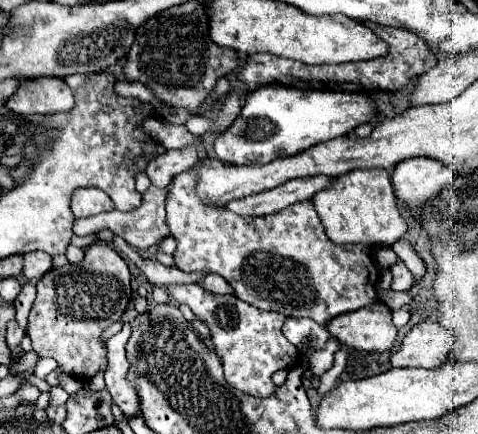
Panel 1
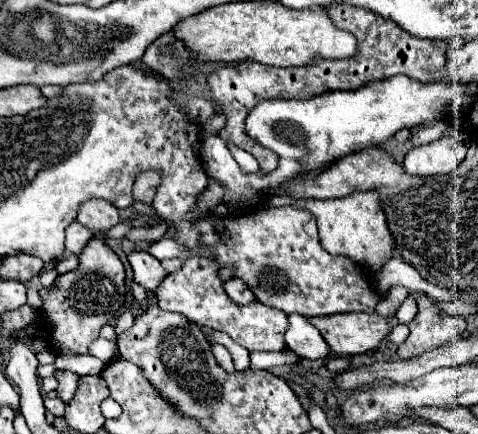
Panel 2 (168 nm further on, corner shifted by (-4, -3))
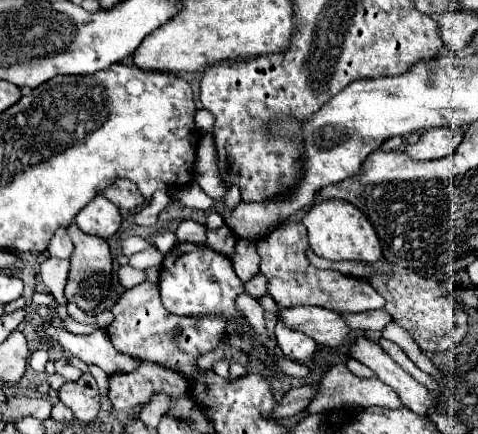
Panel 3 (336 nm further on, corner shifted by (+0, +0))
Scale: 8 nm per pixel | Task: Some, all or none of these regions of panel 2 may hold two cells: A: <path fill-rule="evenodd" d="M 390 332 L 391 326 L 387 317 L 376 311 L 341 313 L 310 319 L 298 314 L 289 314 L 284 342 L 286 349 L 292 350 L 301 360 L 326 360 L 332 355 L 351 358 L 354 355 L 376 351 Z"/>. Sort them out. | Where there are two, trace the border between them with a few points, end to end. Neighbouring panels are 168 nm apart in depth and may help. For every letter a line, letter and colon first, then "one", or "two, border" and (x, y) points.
A: two, border (309, 319), (322, 337), (333, 354)

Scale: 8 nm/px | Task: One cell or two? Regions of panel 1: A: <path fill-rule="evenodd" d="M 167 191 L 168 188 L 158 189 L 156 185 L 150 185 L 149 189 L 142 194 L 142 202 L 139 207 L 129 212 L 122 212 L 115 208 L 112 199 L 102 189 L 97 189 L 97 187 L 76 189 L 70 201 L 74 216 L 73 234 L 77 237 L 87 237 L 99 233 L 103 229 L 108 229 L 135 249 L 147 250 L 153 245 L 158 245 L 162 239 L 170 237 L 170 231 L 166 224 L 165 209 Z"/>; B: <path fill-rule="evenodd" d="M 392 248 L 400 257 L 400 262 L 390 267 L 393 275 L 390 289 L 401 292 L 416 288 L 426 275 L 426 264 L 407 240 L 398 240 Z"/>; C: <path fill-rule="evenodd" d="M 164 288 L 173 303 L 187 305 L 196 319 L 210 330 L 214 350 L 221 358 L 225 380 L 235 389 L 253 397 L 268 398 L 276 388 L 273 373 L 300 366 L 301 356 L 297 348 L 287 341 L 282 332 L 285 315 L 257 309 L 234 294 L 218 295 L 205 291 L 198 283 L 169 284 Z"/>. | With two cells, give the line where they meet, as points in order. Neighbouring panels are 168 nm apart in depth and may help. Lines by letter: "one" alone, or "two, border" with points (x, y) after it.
A: two, border (115, 208), (92, 214), (88, 217), (74, 218)
B: two, border (400, 262), (412, 274), (413, 280), (410, 288)
C: one

